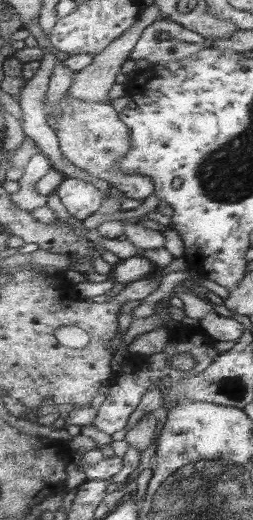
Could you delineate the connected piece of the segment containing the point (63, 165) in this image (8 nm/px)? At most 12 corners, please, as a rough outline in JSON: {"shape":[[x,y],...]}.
{"shape":[[45,53],[39,72],[19,90],[23,129],[66,177],[110,184],[66,159],[45,111],[54,66]]}

